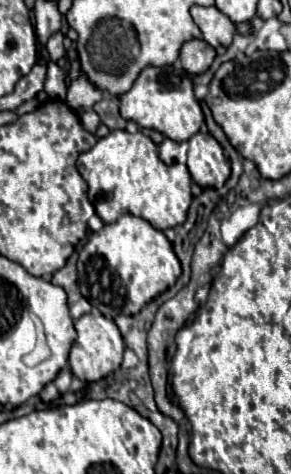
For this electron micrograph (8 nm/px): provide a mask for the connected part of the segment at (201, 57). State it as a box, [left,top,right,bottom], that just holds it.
[180,39,216,75]

